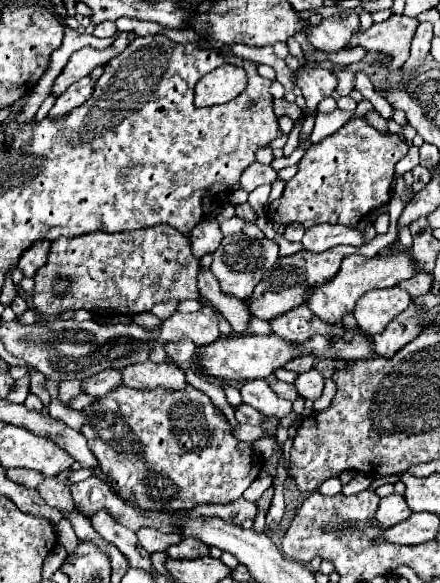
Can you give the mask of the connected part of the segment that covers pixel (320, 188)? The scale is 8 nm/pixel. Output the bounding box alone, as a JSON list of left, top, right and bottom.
[267,118,409,228]

